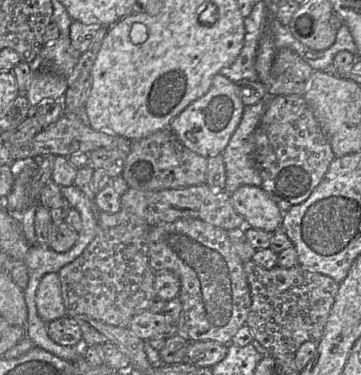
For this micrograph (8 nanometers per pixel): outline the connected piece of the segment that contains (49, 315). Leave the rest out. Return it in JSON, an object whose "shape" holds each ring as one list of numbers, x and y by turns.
{"shape":[[50,272,42,277,35,301,38,315,45,323,66,315,58,272]]}

